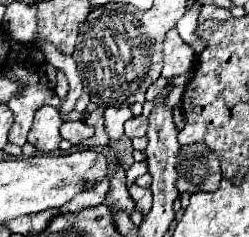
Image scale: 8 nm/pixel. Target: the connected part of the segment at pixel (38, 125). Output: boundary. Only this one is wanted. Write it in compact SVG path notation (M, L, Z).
M46 105L46 107L38 109L34 115L32 129L28 133L28 143L32 143L42 153L56 151L60 147L60 141L62 141L62 137L60 137L62 123L64 121L62 121L56 107Z

